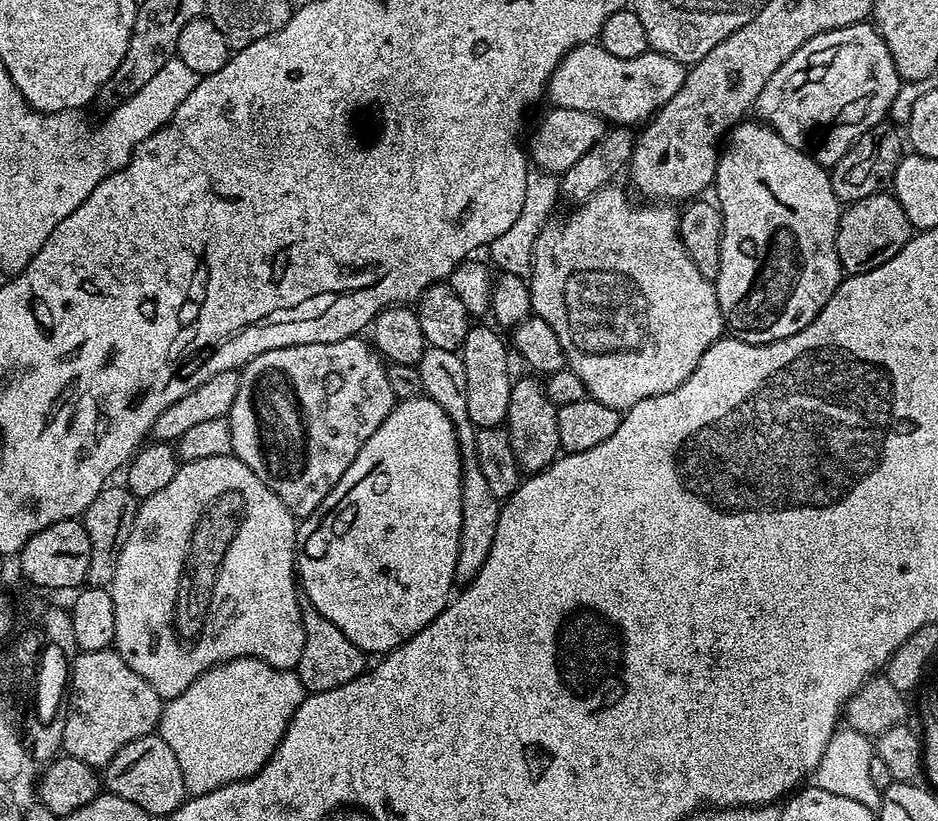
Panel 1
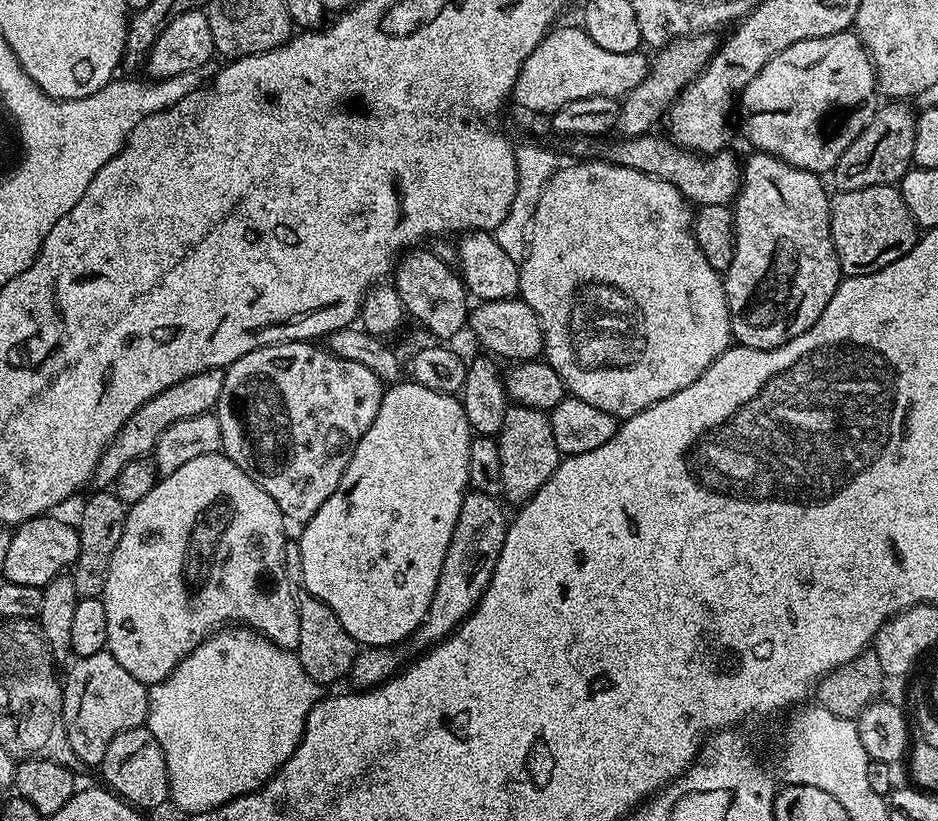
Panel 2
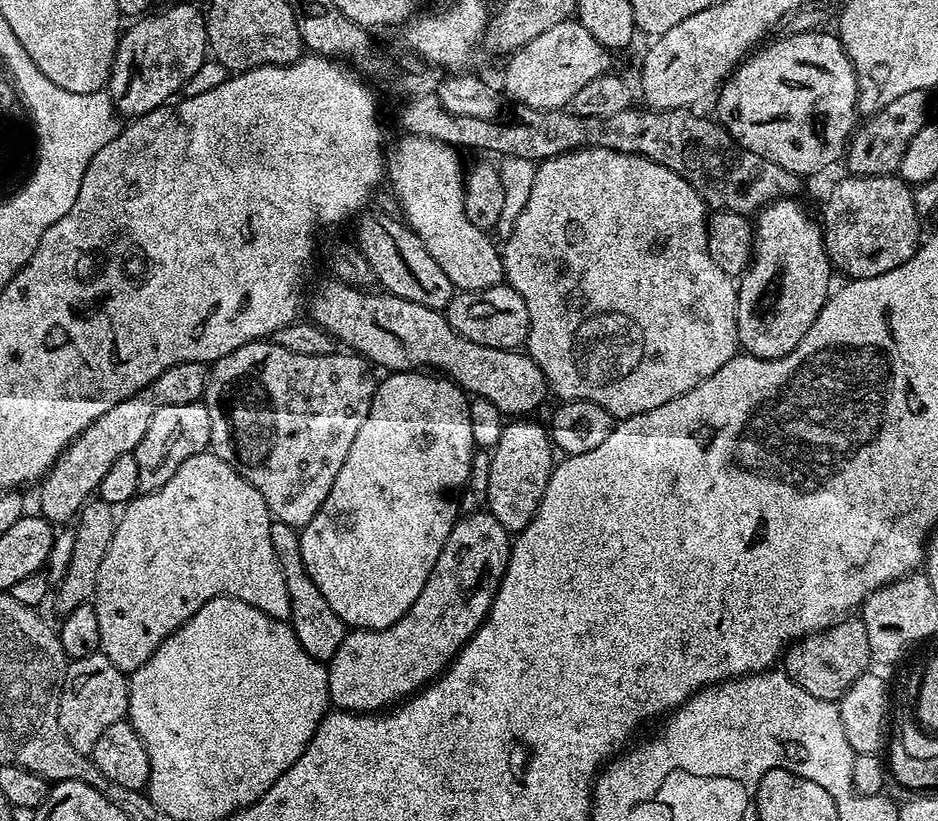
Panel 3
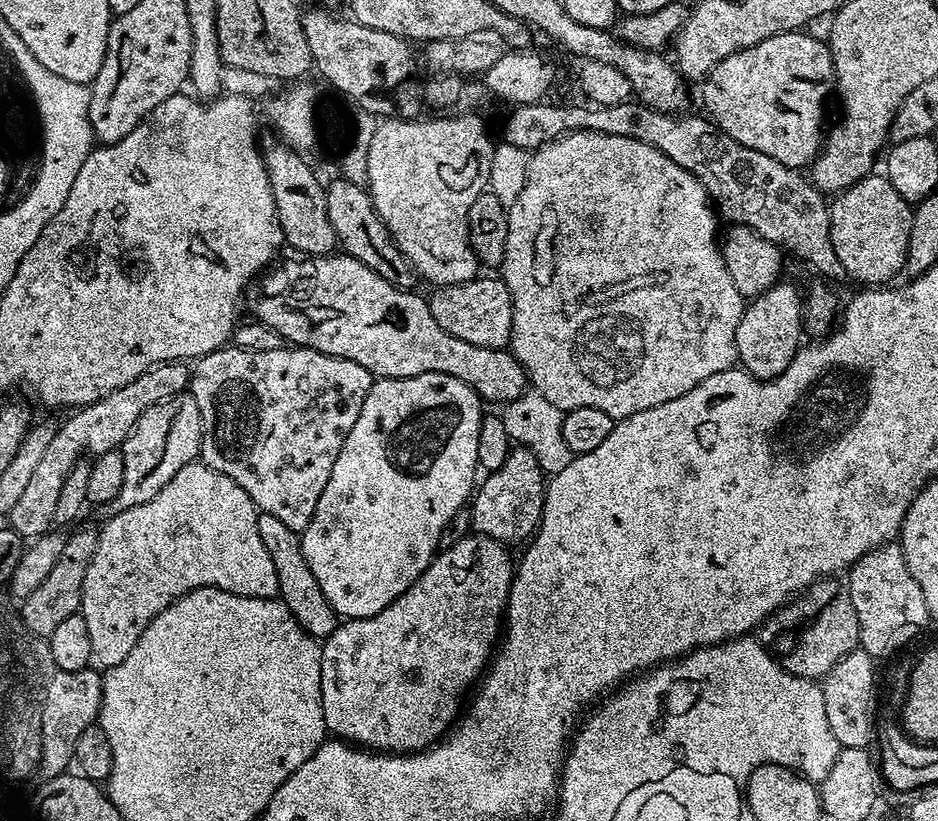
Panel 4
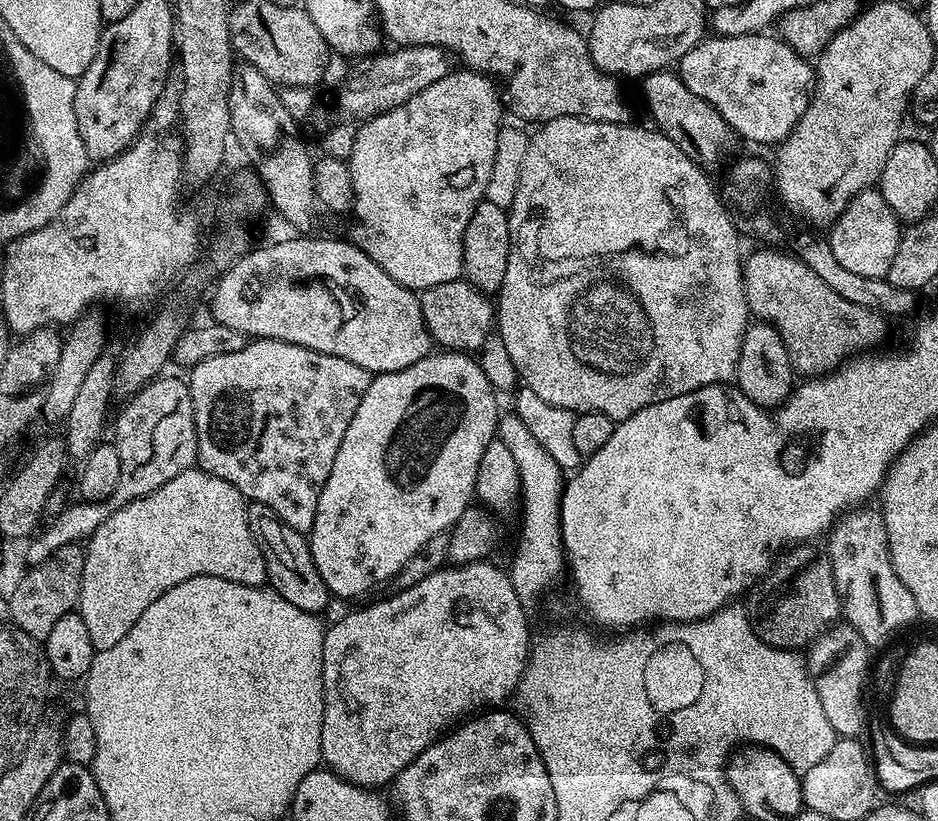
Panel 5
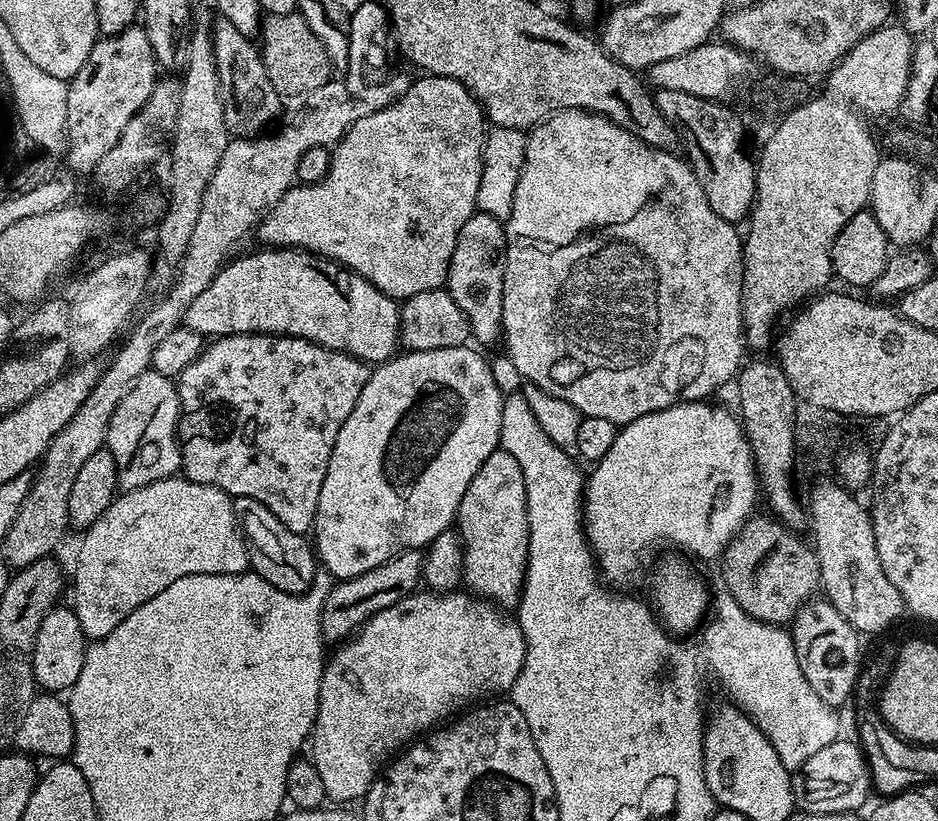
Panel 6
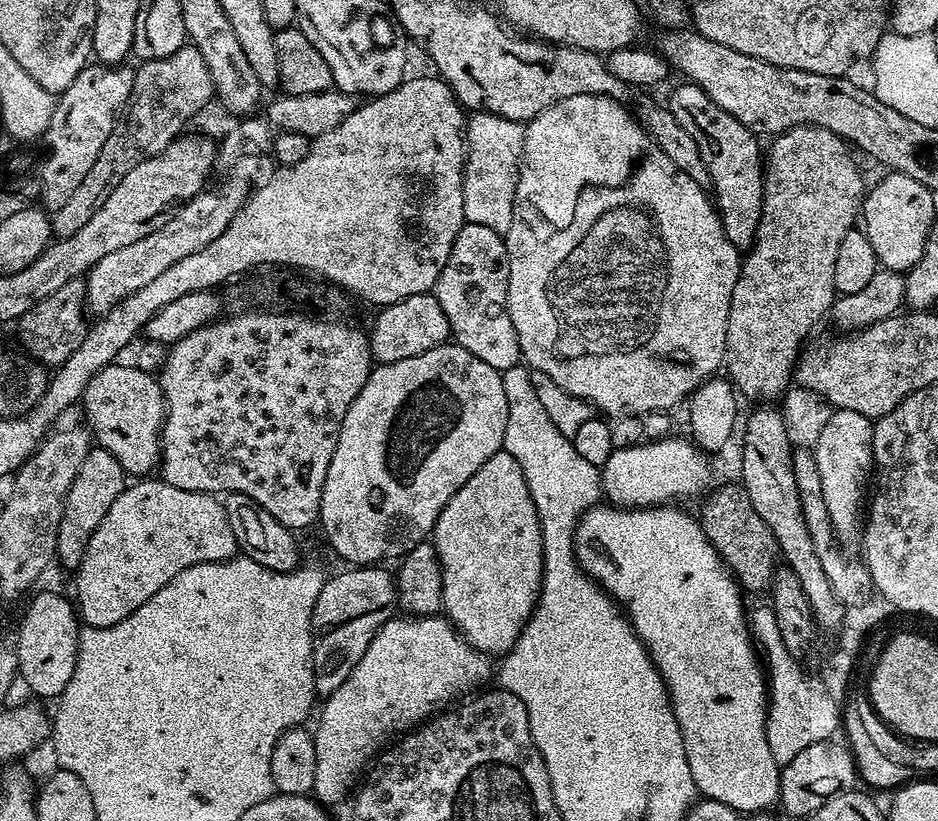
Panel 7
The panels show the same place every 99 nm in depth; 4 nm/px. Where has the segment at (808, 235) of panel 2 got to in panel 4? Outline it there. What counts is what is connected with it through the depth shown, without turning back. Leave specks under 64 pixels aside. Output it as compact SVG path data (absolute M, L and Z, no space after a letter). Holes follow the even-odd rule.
M777 282L762 293L761 296L755 297L745 307L742 318L738 322L738 330L736 331L736 359L739 367L745 372L749 372L755 380L773 380L778 378L786 370L786 366L790 366L790 362L800 351L802 341L800 336L804 332L804 300L802 292L799 292L792 284L784 284L785 282Z

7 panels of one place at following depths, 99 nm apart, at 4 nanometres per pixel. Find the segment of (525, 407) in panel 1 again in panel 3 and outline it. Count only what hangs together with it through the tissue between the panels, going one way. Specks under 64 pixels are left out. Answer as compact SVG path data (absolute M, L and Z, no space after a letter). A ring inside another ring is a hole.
M528 421L505 423L502 438L495 448L491 449L488 461L490 486L486 511L496 518L509 534L519 534L526 526L530 526L546 494L546 482L550 482L550 474L554 467L554 445L547 429Z

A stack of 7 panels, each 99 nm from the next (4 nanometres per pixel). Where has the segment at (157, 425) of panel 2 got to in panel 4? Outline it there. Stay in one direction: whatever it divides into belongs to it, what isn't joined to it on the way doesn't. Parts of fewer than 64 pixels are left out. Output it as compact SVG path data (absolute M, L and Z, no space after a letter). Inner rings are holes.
M167 360L161 364L150 366L134 382L126 382L118 390L106 394L93 404L83 405L65 424L61 423L56 429L54 439L50 441L42 463L34 470L30 477L30 486L26 486L26 494L18 498L18 506L14 506L10 513L11 527L28 538L44 535L55 525L55 510L58 507L58 498L61 497L62 484L67 475L82 457L87 448L92 451L93 457L107 452L115 452L123 445L124 439L132 433L138 418L150 407L158 402L187 393L190 388L192 368L182 360Z

